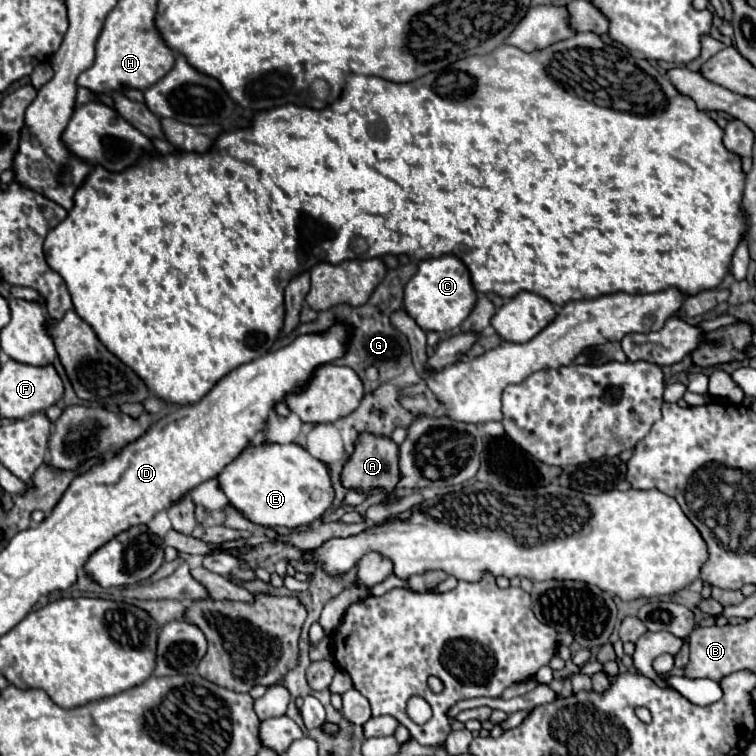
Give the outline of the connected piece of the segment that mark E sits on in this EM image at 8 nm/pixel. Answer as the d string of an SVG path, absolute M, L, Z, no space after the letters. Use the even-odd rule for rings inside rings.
M259 445L245 449L233 463L229 463L217 477L221 491L231 505L247 519L265 527L295 529L319 519L333 503L333 485L329 469L319 459L311 457L301 445ZM321 489L321 501L313 501L311 493Z

